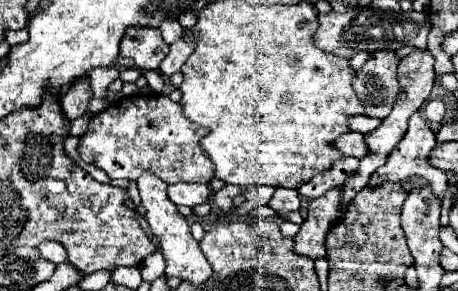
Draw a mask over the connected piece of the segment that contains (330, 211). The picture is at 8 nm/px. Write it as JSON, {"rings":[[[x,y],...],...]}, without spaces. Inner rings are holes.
{"rings":[[[332,188],[324,196],[310,202],[308,218],[302,224],[300,232],[294,236],[294,252],[312,260],[326,256],[324,238],[330,224],[334,224],[340,214],[340,196],[342,190]]]}

